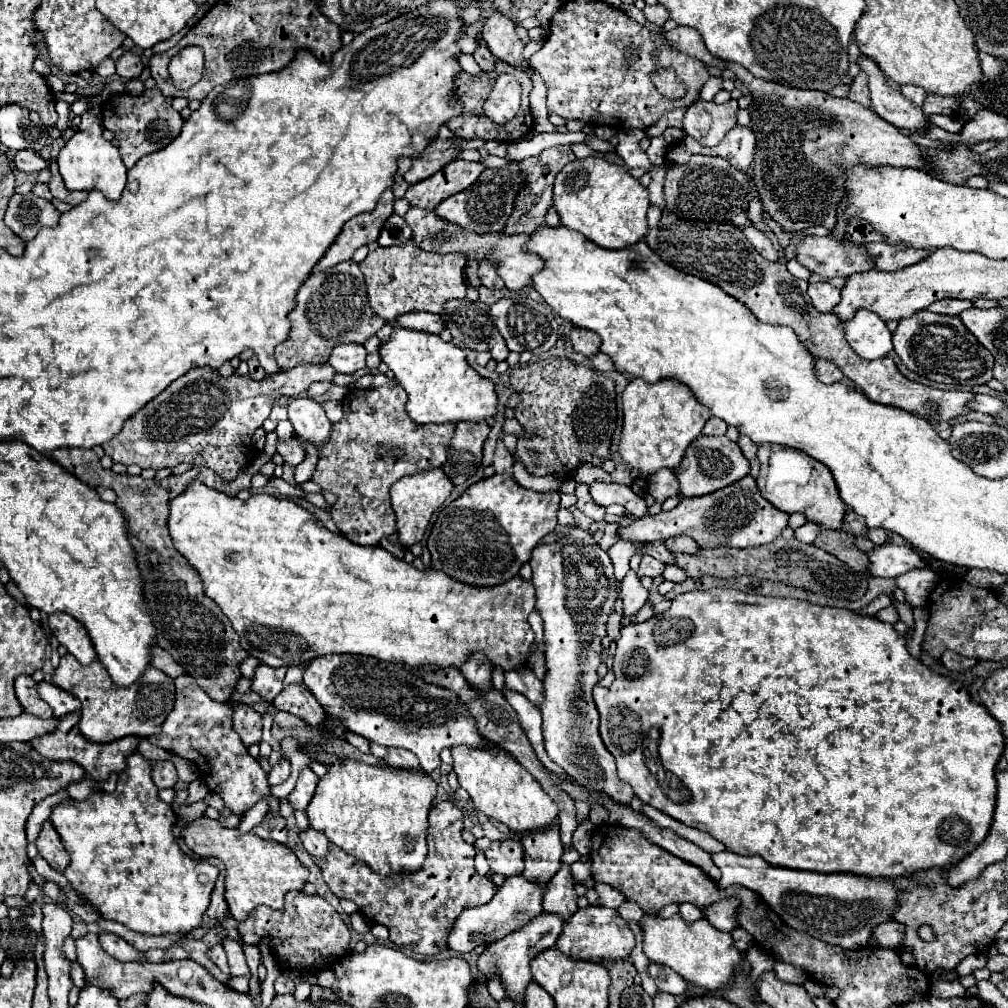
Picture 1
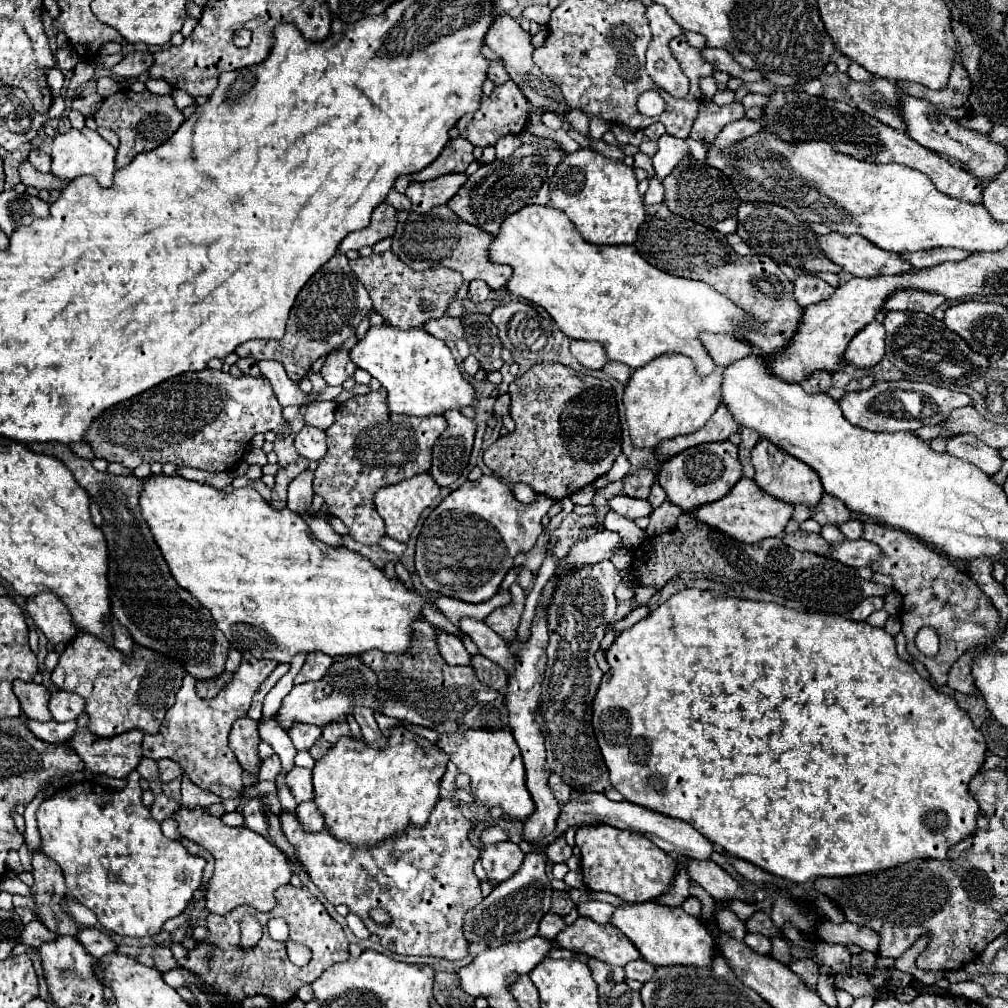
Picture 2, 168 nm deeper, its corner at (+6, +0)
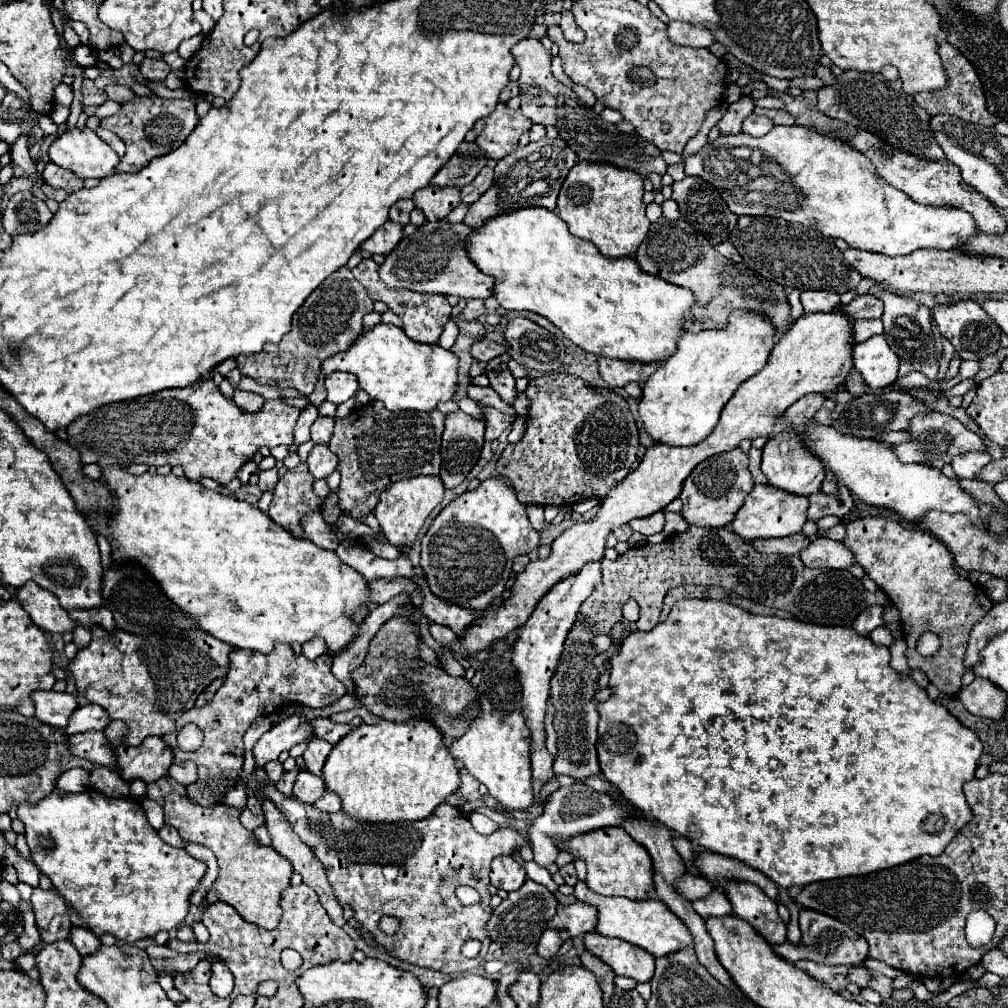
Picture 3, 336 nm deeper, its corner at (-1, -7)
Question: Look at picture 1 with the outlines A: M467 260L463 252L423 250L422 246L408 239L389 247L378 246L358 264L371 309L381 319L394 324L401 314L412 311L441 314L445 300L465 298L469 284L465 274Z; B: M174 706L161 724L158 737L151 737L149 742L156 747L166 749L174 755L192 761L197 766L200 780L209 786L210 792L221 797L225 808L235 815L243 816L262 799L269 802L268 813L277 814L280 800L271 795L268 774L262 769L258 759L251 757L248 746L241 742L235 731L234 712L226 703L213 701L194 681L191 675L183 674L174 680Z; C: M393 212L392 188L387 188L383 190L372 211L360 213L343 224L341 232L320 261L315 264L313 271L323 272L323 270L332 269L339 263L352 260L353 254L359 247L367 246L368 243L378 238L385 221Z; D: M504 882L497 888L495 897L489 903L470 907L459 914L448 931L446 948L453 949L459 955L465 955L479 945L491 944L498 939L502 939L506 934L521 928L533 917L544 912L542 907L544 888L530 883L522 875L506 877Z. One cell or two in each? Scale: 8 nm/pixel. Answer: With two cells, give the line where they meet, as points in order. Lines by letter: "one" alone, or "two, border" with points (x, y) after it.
A: one
B: one
C: one
D: one

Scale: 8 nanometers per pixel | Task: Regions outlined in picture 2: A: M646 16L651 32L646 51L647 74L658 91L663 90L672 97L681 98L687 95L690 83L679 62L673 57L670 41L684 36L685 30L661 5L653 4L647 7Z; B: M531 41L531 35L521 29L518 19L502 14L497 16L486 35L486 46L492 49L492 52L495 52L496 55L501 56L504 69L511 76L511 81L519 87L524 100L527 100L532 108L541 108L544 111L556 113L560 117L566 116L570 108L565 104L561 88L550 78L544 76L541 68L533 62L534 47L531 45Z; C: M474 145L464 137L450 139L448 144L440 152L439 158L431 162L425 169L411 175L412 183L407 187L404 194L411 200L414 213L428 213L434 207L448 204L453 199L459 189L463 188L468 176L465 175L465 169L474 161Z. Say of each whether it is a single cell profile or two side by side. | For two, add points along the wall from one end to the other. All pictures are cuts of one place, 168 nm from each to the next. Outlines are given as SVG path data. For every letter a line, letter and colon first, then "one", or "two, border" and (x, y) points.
A: one
B: one
C: two, border (464, 173), (453, 172), (436, 178), (413, 182)

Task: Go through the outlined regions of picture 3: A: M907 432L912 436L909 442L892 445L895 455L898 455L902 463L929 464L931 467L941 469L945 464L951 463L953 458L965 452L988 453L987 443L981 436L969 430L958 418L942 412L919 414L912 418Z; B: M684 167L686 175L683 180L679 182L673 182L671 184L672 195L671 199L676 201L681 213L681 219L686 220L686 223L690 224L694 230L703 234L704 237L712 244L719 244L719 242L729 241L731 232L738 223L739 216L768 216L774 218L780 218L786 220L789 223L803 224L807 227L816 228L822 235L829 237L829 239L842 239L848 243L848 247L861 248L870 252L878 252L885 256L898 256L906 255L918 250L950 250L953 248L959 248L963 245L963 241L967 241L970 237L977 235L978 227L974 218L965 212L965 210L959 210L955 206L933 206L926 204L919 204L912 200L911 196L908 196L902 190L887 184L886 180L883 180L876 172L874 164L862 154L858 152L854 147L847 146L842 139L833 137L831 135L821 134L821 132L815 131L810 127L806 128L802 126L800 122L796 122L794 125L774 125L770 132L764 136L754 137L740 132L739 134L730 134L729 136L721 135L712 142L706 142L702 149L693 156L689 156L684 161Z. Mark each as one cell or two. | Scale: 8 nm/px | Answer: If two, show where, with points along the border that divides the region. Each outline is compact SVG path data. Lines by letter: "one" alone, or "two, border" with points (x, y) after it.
A: one
B: two, border (687, 175), (696, 175), (709, 182), (717, 190), (728, 207), (738, 216)

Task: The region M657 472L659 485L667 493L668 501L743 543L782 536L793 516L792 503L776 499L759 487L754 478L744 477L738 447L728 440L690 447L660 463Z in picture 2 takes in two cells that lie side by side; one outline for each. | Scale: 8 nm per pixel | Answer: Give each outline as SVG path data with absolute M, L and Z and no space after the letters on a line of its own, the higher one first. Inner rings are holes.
M728 440L690 447L665 463L660 463L657 472L659 485L667 493L668 501L681 507L683 512L695 511L726 497L744 477L738 447Z
M743 477L726 497L717 502L703 505L692 512L693 516L699 518L702 523L722 531L737 541L751 544L762 539L782 536L785 526L793 516L793 511L794 505L792 503L769 495L755 483L754 478Z

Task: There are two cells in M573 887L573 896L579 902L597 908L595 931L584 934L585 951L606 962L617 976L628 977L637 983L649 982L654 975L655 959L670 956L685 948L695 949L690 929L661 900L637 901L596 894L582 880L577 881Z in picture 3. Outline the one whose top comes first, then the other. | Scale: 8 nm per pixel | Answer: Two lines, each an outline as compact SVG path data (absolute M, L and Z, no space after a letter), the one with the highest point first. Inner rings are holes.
M577 881L573 896L581 903L592 904L597 908L597 926L599 935L619 938L635 944L649 952L655 959L675 954L685 948L695 949L690 929L661 900L629 900L620 896L604 896L588 888L586 882Z
M592 931L584 934L583 946L585 951L606 962L617 976L643 983L649 982L654 975L654 956L626 940L599 935L599 932Z

